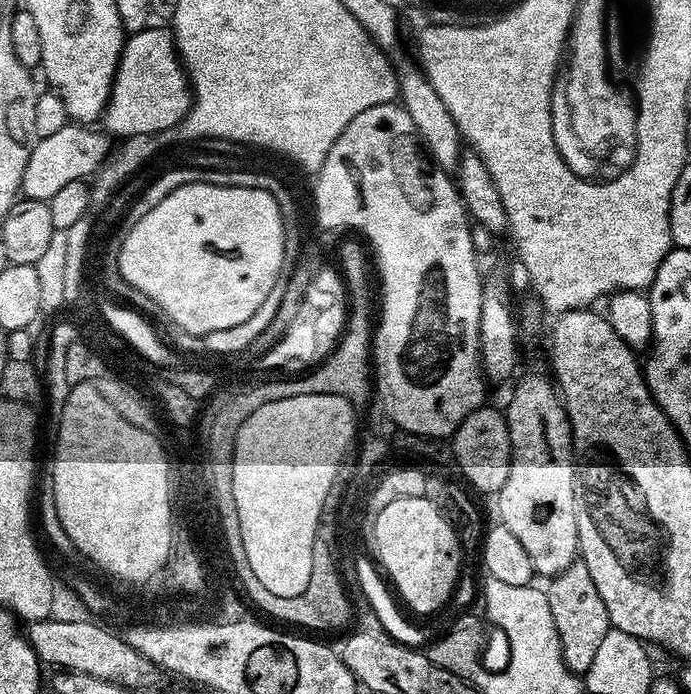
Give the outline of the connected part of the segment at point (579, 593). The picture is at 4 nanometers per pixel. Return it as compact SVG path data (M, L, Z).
M576 558L560 573L553 575L546 584L550 614L554 614L554 630L558 630L558 642L562 646L562 658L570 671L583 674L590 670L594 663L598 645L606 638L609 630L606 602L602 602L598 590L594 586L594 578L590 578L590 570L586 570L583 560Z

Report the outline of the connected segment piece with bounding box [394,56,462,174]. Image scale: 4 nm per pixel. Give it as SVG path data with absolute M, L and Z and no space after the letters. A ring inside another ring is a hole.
M408 56L395 57L394 67L398 85L398 103L414 121L416 135L419 136L420 143L424 145L428 155L432 157L432 161L443 172L455 173L460 167L462 141L454 118L450 118L450 110L446 110L442 98L438 98L434 86L430 86L430 82L424 76L423 68L413 57L412 60Z

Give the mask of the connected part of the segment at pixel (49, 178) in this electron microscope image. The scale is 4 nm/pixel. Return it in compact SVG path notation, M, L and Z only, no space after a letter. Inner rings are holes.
M69 122L55 134L39 137L32 145L30 162L26 162L26 174L22 174L20 191L23 199L49 202L58 190L65 188L66 183L87 181L95 177L113 151L114 145L111 144L113 141L109 133L103 130L95 132L94 129L95 127L85 126L79 122Z

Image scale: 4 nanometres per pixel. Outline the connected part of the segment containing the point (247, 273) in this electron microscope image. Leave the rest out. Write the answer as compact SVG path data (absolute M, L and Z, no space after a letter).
M187 184L178 186L162 202L158 202L153 208L144 211L142 218L138 218L136 224L127 229L128 240L120 240L120 276L127 280L134 290L144 290L146 298L154 298L154 302L160 304L160 309L170 314L170 318L176 321L180 328L188 329L190 334L201 336L210 334L214 330L230 330L230 326L238 326L266 302L266 294L274 287L274 278L278 278L278 270L282 270L284 227L280 225L276 212L276 204L258 190L251 188L239 188L238 186L206 186L205 184Z

